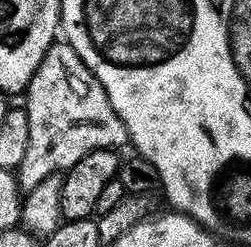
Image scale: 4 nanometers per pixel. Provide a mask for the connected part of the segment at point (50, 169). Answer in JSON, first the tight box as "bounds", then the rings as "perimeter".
{"bounds":[17,41,129,188],"perimeter":[[[55,41],[47,49],[39,69],[23,92],[23,110],[29,125],[27,153],[17,171],[22,188],[36,187],[45,177],[69,171],[87,153],[126,146],[129,131],[115,113],[97,75],[67,41]]]}

